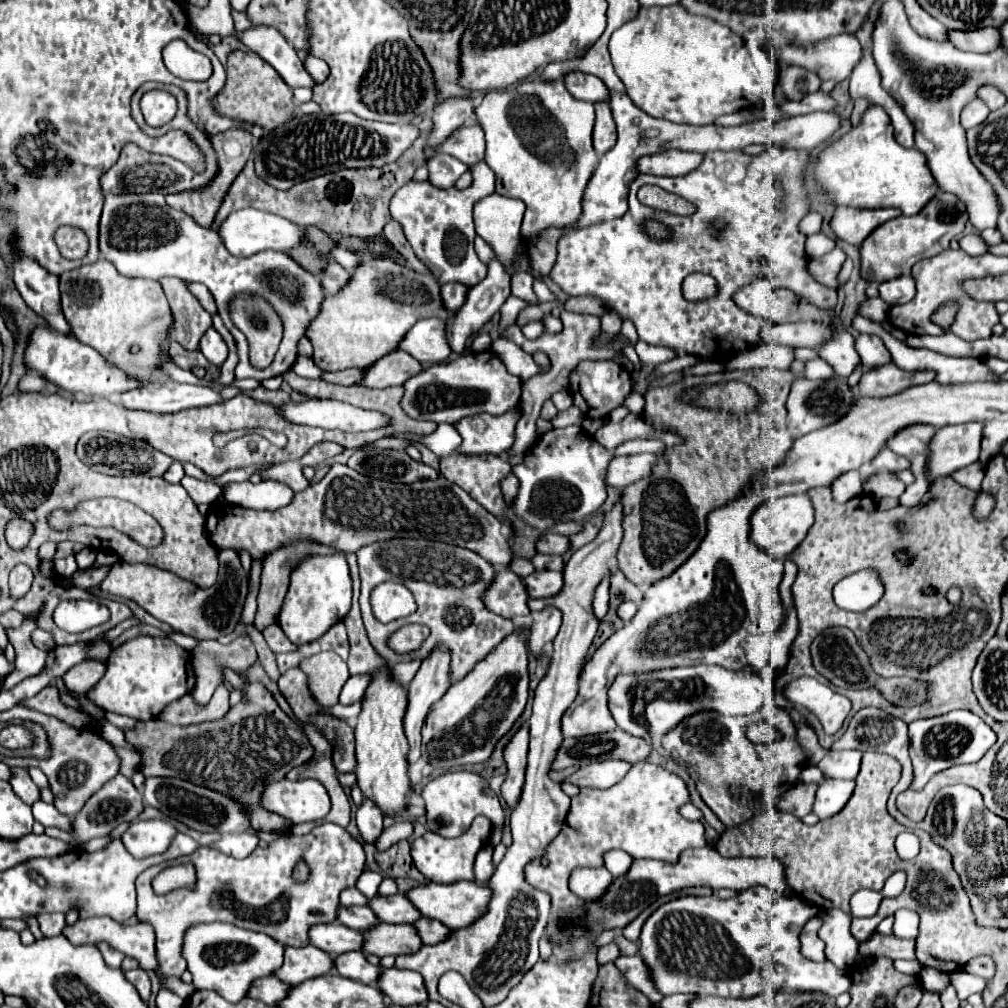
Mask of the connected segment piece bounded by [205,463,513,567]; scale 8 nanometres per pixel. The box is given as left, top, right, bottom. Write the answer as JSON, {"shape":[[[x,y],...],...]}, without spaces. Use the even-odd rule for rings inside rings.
{"shape":[[[333,463],[319,483],[295,493],[287,507],[277,511],[257,511],[239,505],[213,505],[207,513],[205,527],[211,543],[235,551],[247,549],[253,559],[269,555],[279,545],[299,537],[311,537],[343,553],[355,553],[359,547],[381,539],[413,537],[471,549],[495,567],[509,567],[513,559],[509,531],[459,485],[445,477],[403,485],[365,477],[341,463]],[[349,527],[355,527],[357,535],[349,535]]]}

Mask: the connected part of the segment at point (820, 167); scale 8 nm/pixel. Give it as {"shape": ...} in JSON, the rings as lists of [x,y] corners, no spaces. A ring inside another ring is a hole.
{"shape":[[[875,105],[863,113],[861,123],[853,127],[851,133],[843,135],[819,153],[813,175],[815,183],[837,207],[899,207],[903,215],[919,213],[919,209],[923,209],[939,189],[927,169],[925,157],[917,149],[903,149],[897,145],[893,139],[891,119],[883,107]]]}

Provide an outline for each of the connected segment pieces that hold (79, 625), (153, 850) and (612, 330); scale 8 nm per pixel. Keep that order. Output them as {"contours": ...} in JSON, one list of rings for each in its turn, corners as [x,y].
{"contours":[[[[63,601],[53,613],[55,623],[69,633],[83,632],[107,622],[109,618],[108,608],[93,601]]],[[[147,819],[147,821],[133,821],[129,829],[123,833],[121,841],[133,857],[147,857],[165,853],[175,835],[177,829],[169,821]]],[[[607,311],[607,313],[601,317],[601,329],[605,329],[607,337],[619,333],[619,329],[621,329],[621,317],[619,317],[615,311]]]]}

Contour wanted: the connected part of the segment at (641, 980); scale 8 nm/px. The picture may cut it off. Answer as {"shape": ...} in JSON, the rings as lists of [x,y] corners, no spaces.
{"shape":[[[639,955],[619,957],[615,965],[623,973],[627,985],[641,991],[651,1003],[659,1003],[663,999],[659,993],[655,993],[655,985],[651,985],[651,977],[647,977],[647,967],[643,965],[643,959]]]}

